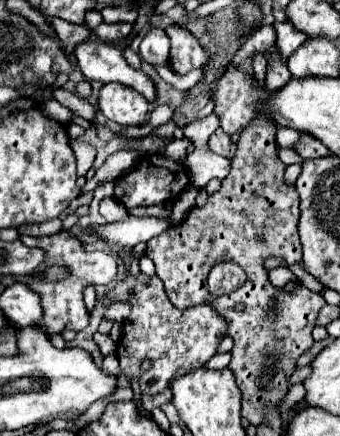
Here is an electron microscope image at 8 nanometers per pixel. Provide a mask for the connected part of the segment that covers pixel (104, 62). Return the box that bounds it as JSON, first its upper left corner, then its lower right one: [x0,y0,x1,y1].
[74,36,156,100]

